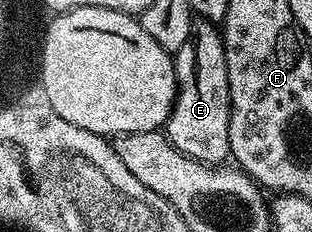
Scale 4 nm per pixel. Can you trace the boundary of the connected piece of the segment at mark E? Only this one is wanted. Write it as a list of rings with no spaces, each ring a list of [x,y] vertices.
[[[191,18],[188,41],[184,41],[184,45],[173,56],[173,61],[178,78],[178,95],[164,128],[166,138],[177,151],[198,163],[225,164],[231,158],[228,139],[230,90],[226,50],[219,24]]]

